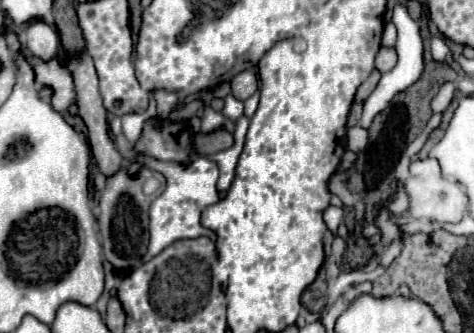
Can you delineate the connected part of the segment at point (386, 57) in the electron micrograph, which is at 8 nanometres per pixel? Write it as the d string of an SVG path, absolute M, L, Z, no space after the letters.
M381 48L377 58L375 58L375 68L379 72L387 72L387 70L391 70L395 66L395 62L397 62L395 50L393 48Z

